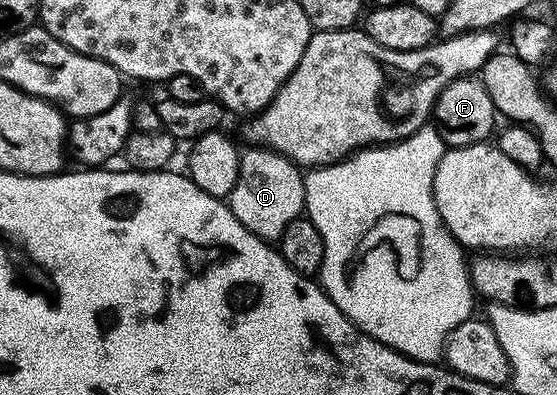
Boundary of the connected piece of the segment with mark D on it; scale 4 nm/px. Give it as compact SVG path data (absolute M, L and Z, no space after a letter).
M251 145L248 148L248 151L244 150L239 156L237 185L233 185L231 190L229 206L233 217L237 217L237 221L241 221L241 225L245 225L245 229L249 229L249 233L253 233L258 239L264 241L277 241L281 237L281 233L285 233L289 221L300 218L304 214L305 185L303 180L305 175L299 164L291 159L286 159L281 153L258 145Z

